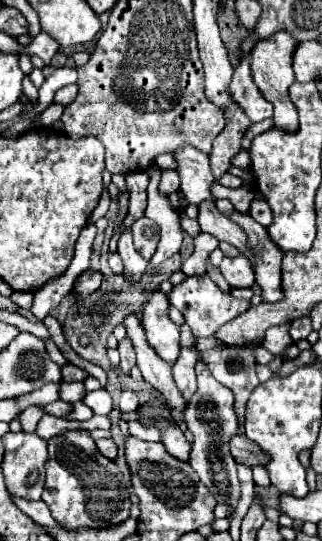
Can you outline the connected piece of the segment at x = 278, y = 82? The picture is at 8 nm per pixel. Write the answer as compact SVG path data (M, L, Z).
M276 32L268 40L260 40L252 50L254 82L262 90L264 98L274 104L274 122L276 122L276 126L278 128L288 128L290 132L294 132L298 128L296 106L292 104L292 100L288 96L288 88L296 80L294 72L292 72L292 54L294 54L296 46L298 46L298 40L292 38L290 32Z

